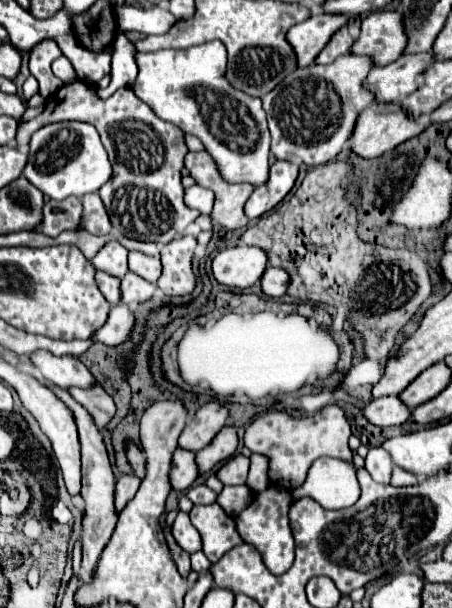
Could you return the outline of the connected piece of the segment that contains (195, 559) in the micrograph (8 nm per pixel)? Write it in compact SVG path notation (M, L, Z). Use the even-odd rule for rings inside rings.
M196 552L192 556L192 570L196 570L198 574L206 574L210 570L210 562L208 558L204 556L204 552Z

